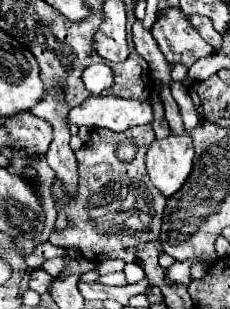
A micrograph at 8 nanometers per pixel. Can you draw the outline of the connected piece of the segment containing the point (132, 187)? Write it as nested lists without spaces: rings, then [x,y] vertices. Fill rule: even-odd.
[[[151,125],[133,127],[125,133],[113,133],[109,129],[93,129],[91,139],[75,153],[79,161],[79,193],[73,201],[59,199],[67,211],[67,219],[75,223],[75,229],[65,229],[63,233],[51,233],[51,243],[59,247],[77,247],[85,259],[95,263],[103,259],[123,259],[129,257],[129,247],[143,245],[145,241],[159,239],[161,213],[165,209],[165,197],[147,179],[145,153],[155,139]],[[123,139],[135,139],[139,151],[135,161],[123,163],[115,157],[115,149]]]

